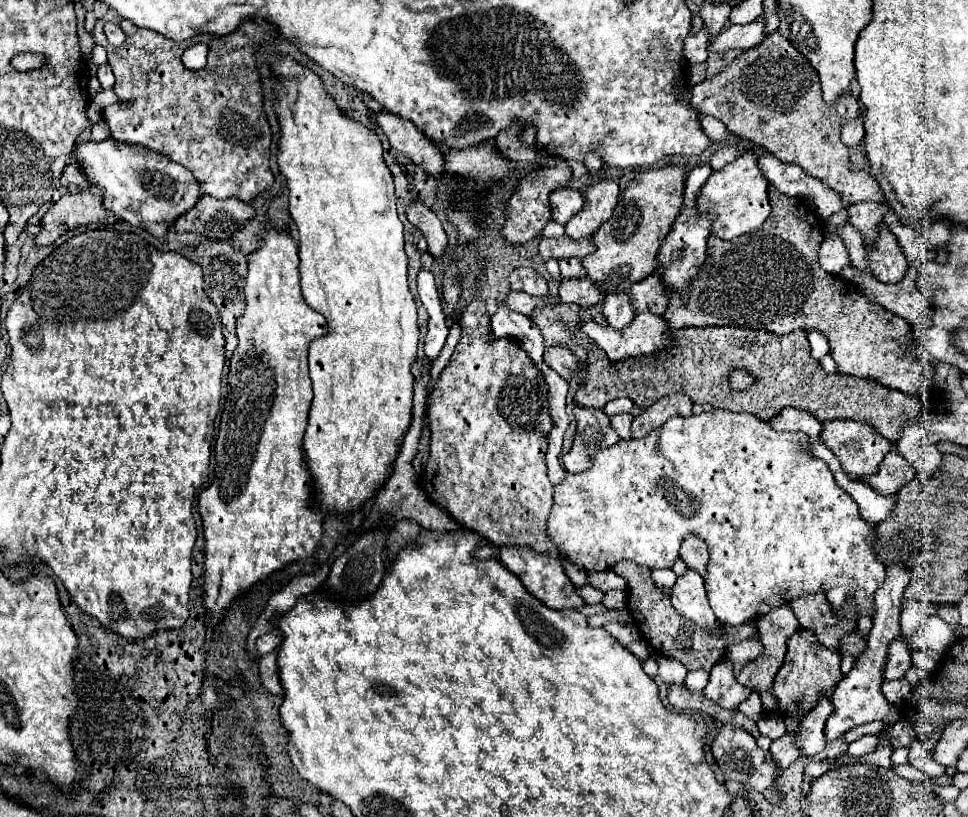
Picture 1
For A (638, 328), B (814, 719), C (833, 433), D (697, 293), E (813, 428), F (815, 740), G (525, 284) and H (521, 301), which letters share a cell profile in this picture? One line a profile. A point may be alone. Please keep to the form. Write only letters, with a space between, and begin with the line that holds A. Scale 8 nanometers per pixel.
A
B F
C
D
E
G
H

